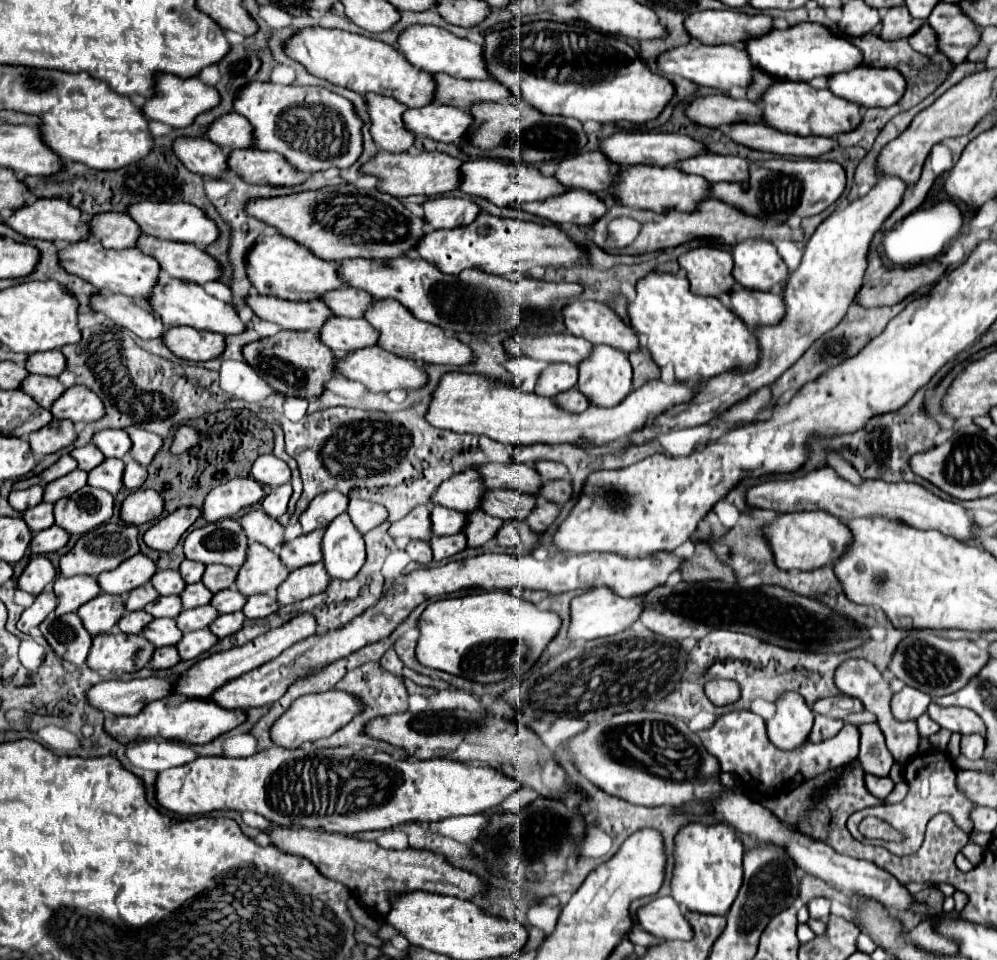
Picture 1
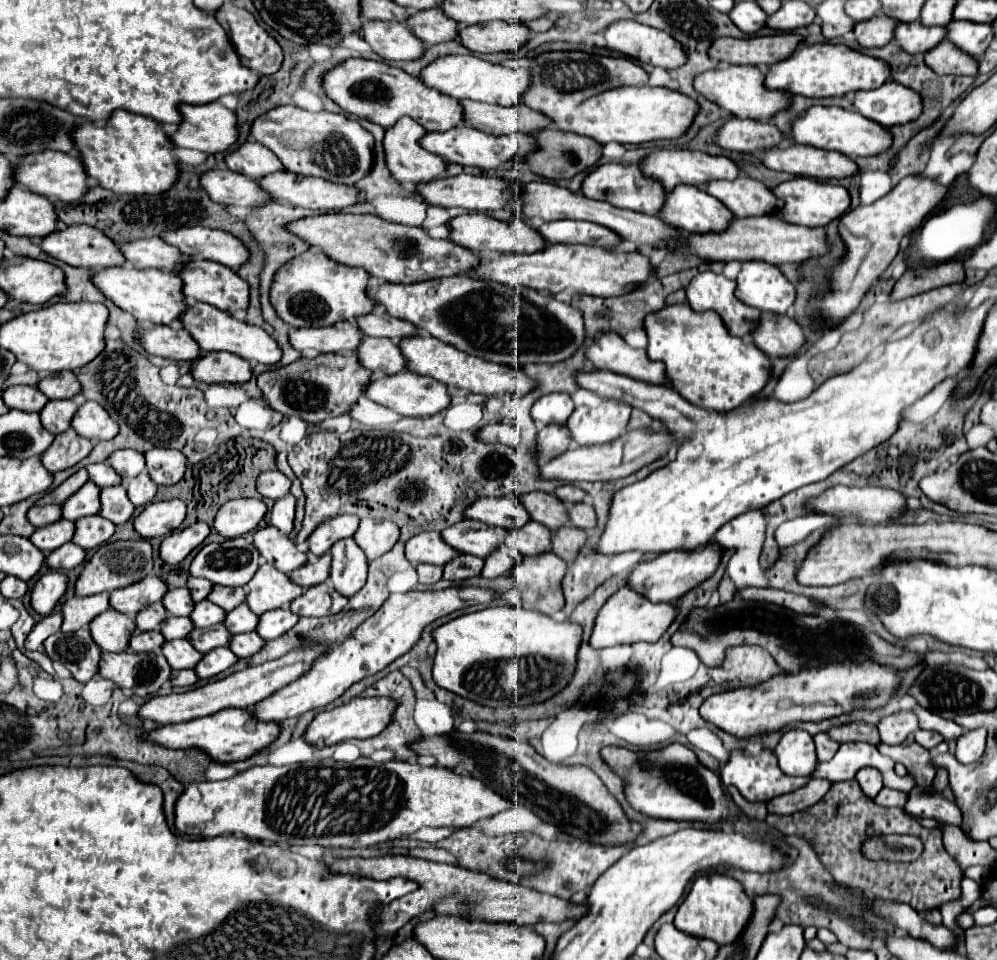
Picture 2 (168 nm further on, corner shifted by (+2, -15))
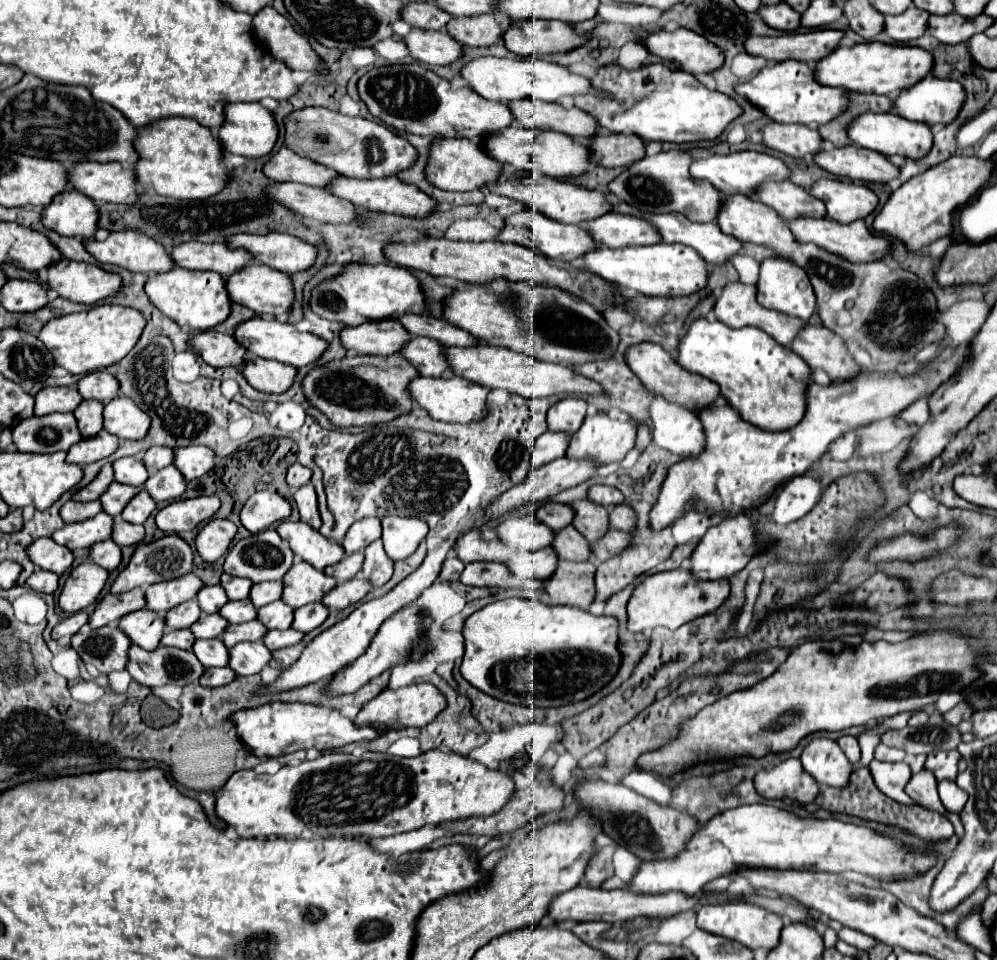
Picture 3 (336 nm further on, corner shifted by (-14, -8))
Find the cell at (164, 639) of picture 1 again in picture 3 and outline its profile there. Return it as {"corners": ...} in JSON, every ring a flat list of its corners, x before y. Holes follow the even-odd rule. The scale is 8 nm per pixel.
{"corners":[[212,638,212,640,196,640,196,644,192,646,192,652,196,654,196,658,206,666,226,666,228,664,228,648,222,644,220,638]]}

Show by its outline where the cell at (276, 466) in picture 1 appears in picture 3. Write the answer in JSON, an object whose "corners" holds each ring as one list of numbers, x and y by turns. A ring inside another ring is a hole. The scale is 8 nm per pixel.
{"corners":[[296,462,296,464,292,464,288,468,288,478,286,480,288,480,290,488,300,488,300,486,304,486,304,484,310,482,310,476,312,476,312,470]]}

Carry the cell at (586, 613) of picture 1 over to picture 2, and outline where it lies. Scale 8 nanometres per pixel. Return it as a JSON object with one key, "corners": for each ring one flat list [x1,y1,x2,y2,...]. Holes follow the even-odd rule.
{"corners":[[624,585,600,609,596,625,594,625,594,633,590,637,590,645,594,649,602,649,602,647,614,647,614,645,622,645,622,643,630,645,630,643,638,643,638,641,656,643,664,635,664,631,672,625,676,615,678,615,676,601,650,603,644,595,634,591,630,585]]}

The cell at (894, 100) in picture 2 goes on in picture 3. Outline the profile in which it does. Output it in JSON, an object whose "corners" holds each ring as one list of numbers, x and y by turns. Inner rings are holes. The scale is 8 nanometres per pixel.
{"corners":[[930,74,914,86,900,90,894,100,894,110,914,122,928,126,948,124,956,118,964,104,964,88,954,80,940,80]]}

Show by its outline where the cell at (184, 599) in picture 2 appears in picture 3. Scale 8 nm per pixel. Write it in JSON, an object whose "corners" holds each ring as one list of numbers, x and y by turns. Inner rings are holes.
{"corners":[[204,586,196,594,196,598,198,598,198,604,200,604,202,612,206,612,206,614,218,612,228,602,228,596,226,596,222,586]]}

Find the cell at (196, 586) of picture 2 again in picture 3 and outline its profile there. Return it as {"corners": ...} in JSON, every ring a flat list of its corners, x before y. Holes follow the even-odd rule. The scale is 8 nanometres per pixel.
{"corners":[[222,574,220,576,220,586,226,590,226,596,230,600,242,600,242,598,248,598,252,582,246,580,246,578,236,578,236,576]]}

